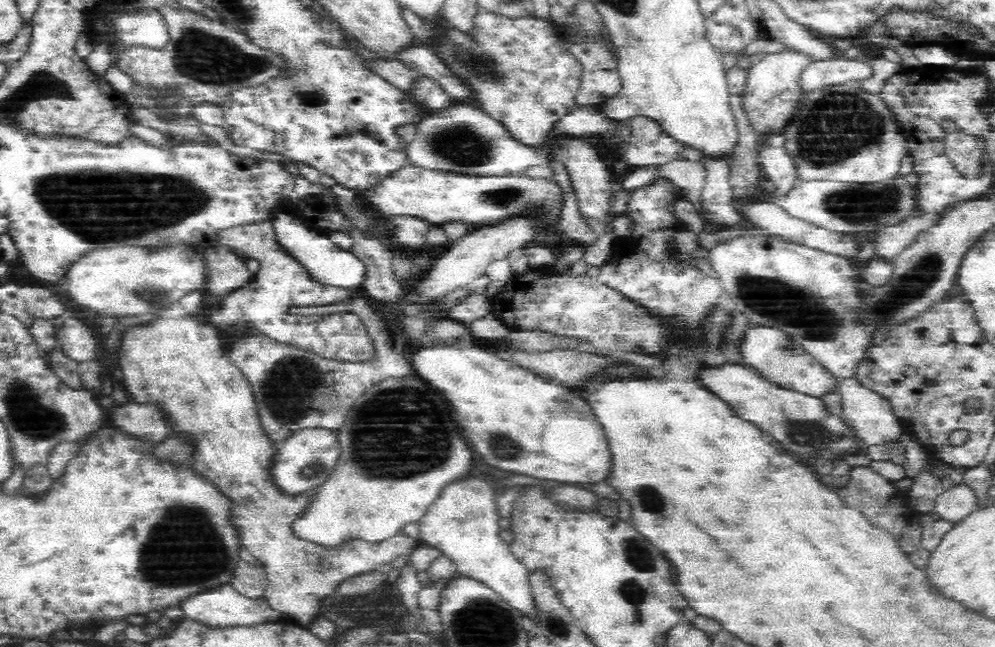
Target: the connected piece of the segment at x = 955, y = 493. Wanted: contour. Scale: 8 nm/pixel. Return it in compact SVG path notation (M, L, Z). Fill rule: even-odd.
M964 483L954 484L948 490L943 489L938 495L933 509L933 517L957 523L961 518L979 508L978 491Z

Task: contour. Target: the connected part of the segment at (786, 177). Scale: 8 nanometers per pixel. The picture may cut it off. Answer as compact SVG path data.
M784 145L760 146L756 161L764 178L768 178L776 184L778 195L789 191L799 182L794 157Z

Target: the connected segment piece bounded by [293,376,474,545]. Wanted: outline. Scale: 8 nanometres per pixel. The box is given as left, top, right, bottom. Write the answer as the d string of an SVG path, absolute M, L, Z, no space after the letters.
M404 376L382 380L358 398L348 412L344 428L339 430L342 454L336 472L321 486L319 498L308 514L294 522L296 535L326 545L339 543L350 537L360 537L372 542L390 538L402 532L410 522L418 522L444 488L464 480L474 468L474 452L460 436L452 420L452 404L444 394L432 388L426 380Z

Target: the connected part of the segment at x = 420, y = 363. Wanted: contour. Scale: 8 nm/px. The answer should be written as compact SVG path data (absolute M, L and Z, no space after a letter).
M460 341L436 342L433 347L421 348L412 356L415 370L430 380L436 388L444 390L452 400L460 428L470 436L470 444L478 454L484 454L490 466L506 472L526 474L536 479L556 480L563 484L598 484L610 478L614 460L603 425L594 416L594 411L585 396L570 390L563 384L540 379L532 372L514 366L496 353L484 352L472 344Z

